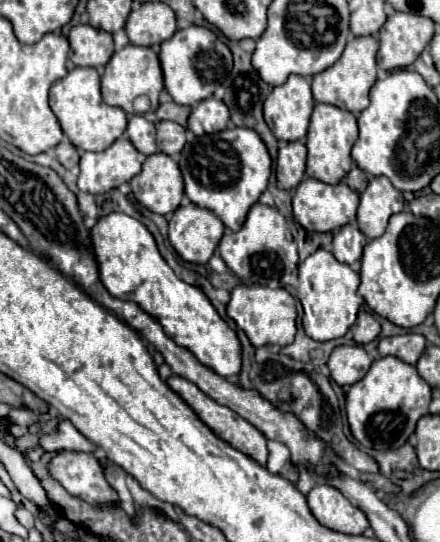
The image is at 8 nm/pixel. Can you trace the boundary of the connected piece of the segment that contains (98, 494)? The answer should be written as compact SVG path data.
M63 450L49 464L49 472L73 496L89 500L91 504L119 504L117 492L107 484L103 468L93 454Z

